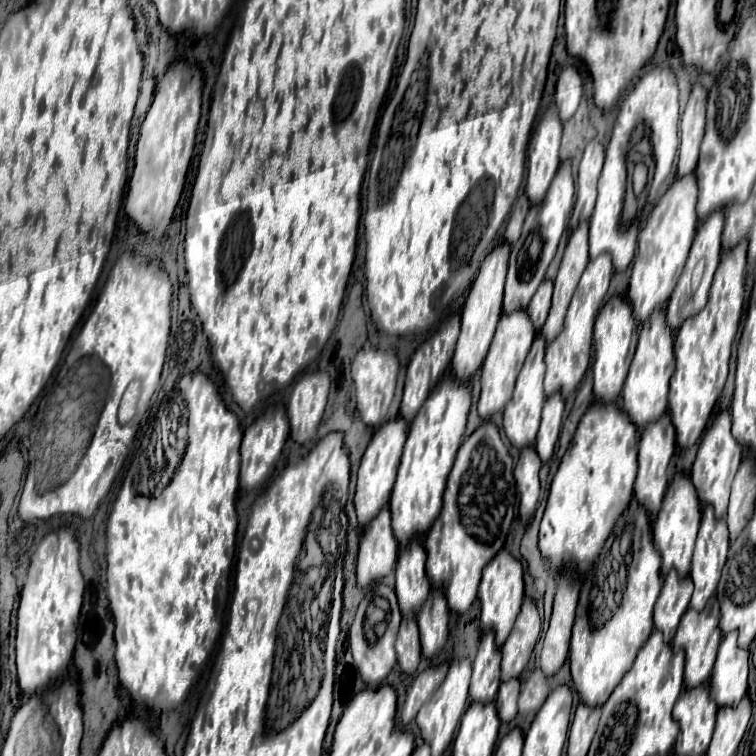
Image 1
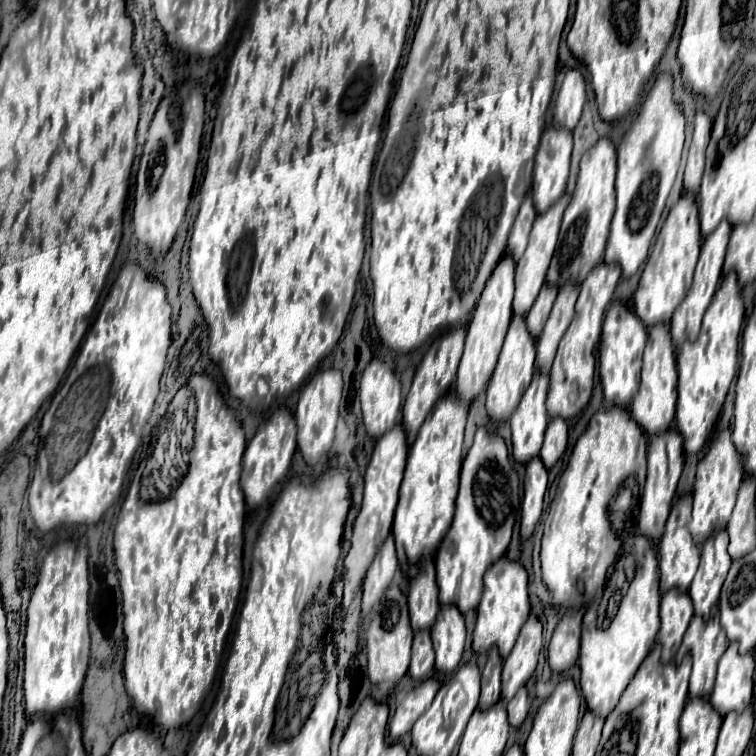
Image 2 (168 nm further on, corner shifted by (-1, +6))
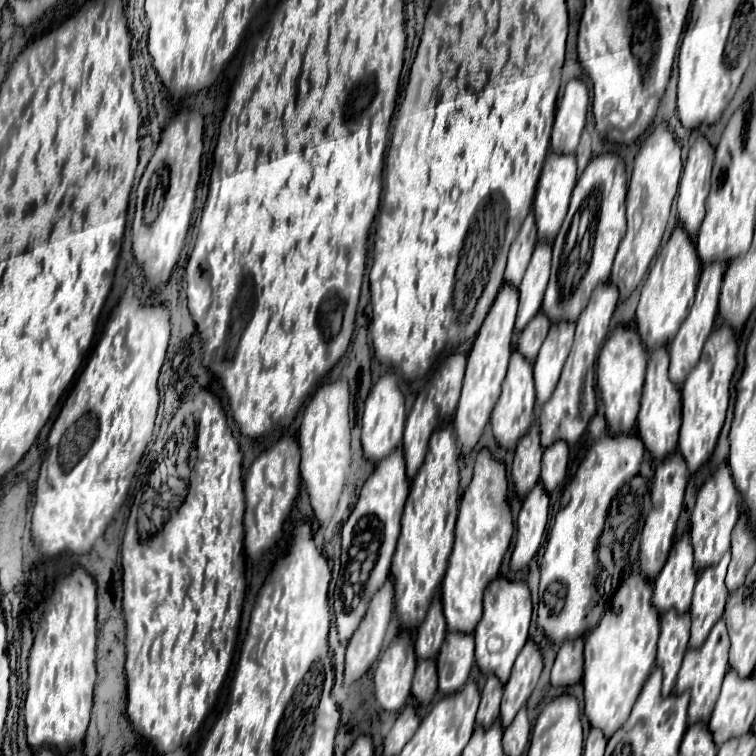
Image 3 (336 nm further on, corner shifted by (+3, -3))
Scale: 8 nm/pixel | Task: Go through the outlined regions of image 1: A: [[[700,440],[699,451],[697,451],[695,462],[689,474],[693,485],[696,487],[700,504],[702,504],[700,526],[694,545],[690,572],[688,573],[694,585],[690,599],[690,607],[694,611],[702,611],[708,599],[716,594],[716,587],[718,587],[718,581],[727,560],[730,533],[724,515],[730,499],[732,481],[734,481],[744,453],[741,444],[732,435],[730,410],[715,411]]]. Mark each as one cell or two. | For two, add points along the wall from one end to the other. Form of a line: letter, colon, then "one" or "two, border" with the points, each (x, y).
A: two, border (702, 506), (708, 505), (718, 518), (723, 518)

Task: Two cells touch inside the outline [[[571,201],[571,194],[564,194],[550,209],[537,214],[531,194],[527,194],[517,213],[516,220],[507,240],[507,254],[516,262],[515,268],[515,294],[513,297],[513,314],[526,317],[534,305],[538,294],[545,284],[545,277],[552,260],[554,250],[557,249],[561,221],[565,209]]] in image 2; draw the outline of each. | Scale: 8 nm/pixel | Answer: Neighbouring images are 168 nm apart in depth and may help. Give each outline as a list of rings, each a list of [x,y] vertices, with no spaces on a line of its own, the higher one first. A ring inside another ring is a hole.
[[[529,193],[522,202],[507,240],[507,254],[510,254],[515,262],[521,259],[527,248],[536,216],[537,211],[533,204],[533,198]]]
[[[564,194],[546,212],[537,214],[536,220],[534,220],[527,248],[522,254],[521,259],[516,262],[515,294],[513,297],[513,314],[515,315],[526,317],[529,310],[532,309],[536,298],[538,298],[542,286],[545,284],[546,272],[548,271],[554,250],[557,249],[561,221],[563,221],[565,209],[568,208],[570,201],[571,194]]]

